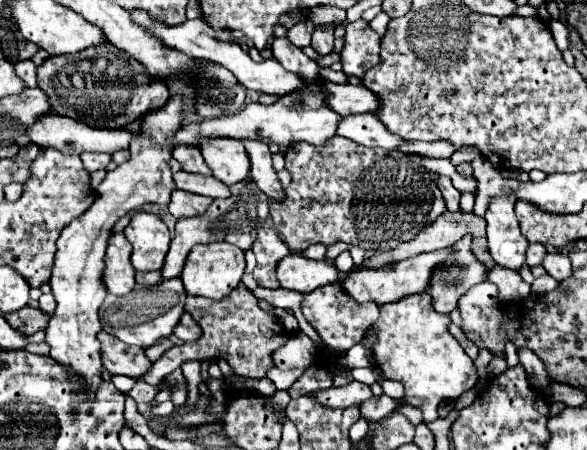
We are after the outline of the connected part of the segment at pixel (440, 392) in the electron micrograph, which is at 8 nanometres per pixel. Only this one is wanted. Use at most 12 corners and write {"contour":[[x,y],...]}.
{"contour":[[427,293],[383,305],[375,365],[438,419],[475,387],[473,359]]}

